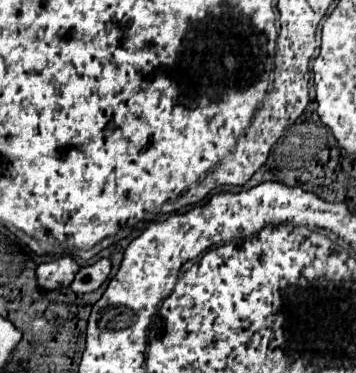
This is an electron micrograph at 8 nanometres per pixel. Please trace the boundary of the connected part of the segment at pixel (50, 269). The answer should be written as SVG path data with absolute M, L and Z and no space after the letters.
M70 255L62 257L62 259L56 259L56 261L50 261L50 263L42 263L36 269L38 287L44 289L44 291L68 287L78 269L80 269L78 263Z

